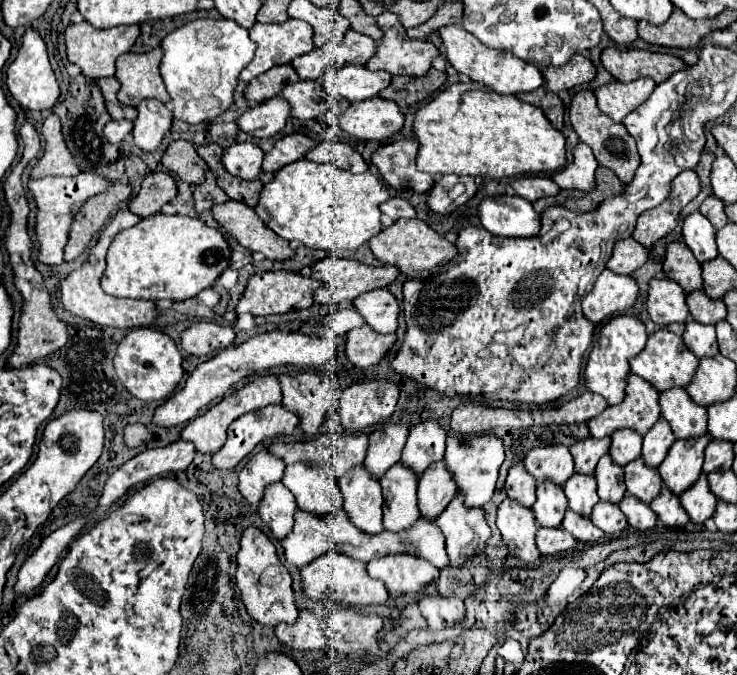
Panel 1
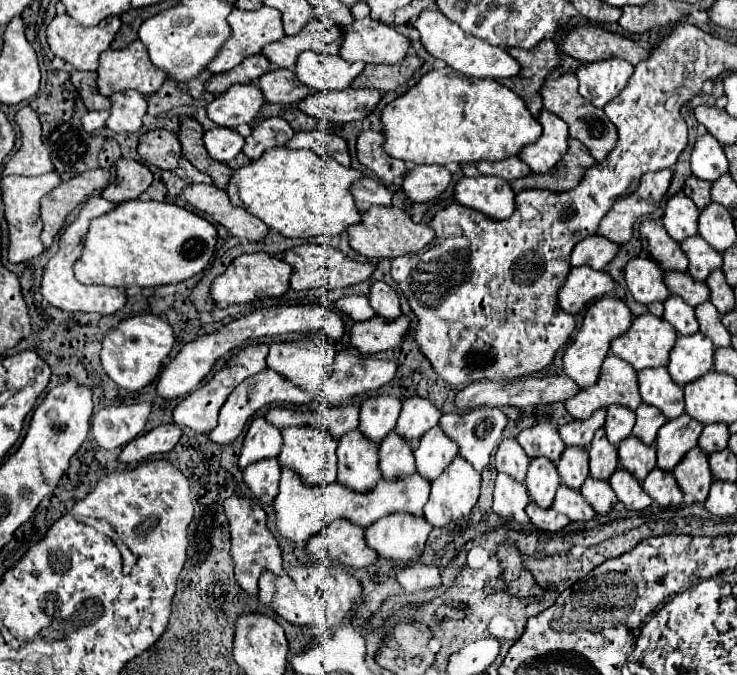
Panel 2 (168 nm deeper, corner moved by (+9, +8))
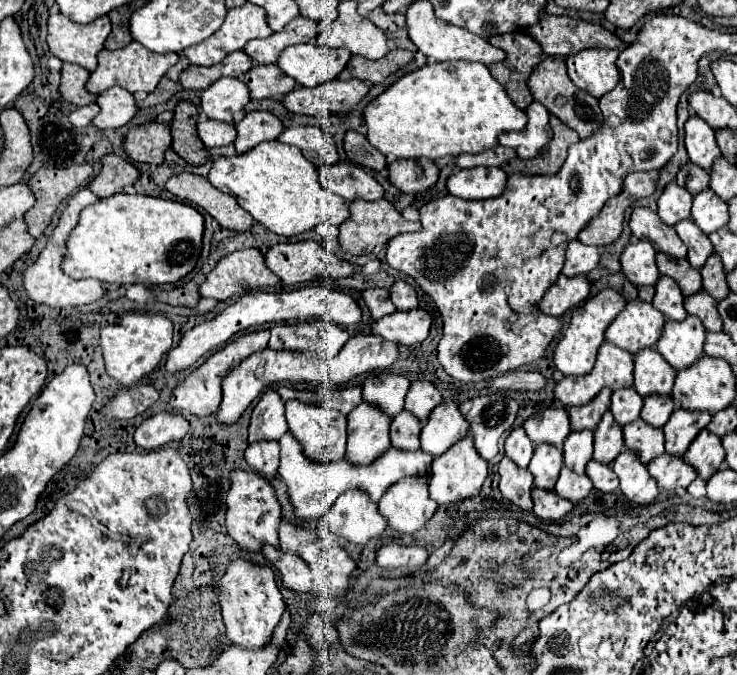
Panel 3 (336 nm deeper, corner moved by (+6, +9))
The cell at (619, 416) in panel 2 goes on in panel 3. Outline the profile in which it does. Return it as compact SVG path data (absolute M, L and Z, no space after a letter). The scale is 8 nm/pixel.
M630 387L630 389L616 389L612 393L612 415L620 427L636 421L640 417L644 399Z

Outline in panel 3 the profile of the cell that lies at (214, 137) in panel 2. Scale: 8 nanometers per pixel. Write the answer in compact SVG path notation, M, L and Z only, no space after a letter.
M200 121L198 123L198 135L206 147L224 147L232 145L236 141L236 127L222 121Z

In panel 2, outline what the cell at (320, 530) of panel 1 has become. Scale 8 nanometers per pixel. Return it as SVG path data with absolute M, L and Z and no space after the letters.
M281 470L279 494L275 496L273 508L277 512L279 532L287 540L303 546L305 540L309 540L323 526L327 526L337 518L347 518L367 528L371 522L391 512L411 512L421 516L427 500L429 500L429 482L417 472L411 474L411 478L393 478L393 480L381 478L379 486L375 486L371 494L355 494L355 490L347 490L347 486L339 486L339 482L331 482L331 486L303 486L297 474L291 474L291 470Z

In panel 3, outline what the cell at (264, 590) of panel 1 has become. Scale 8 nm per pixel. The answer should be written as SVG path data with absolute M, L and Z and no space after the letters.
M234 471L232 485L226 495L226 505L228 505L226 529L242 551L258 553L266 543L276 549L280 547L280 539L278 539L280 505L276 501L272 485L264 477L258 477L252 471Z

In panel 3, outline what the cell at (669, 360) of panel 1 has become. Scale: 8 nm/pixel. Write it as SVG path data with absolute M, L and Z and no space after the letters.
M634 299L626 303L626 311L614 319L610 329L606 329L606 341L636 355L646 347L656 347L664 323L666 319L658 309L650 303Z

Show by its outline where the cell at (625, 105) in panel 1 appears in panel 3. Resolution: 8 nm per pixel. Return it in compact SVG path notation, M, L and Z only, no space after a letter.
M586 49L568 57L568 75L578 89L586 89L600 99L620 81L616 59L616 49Z

